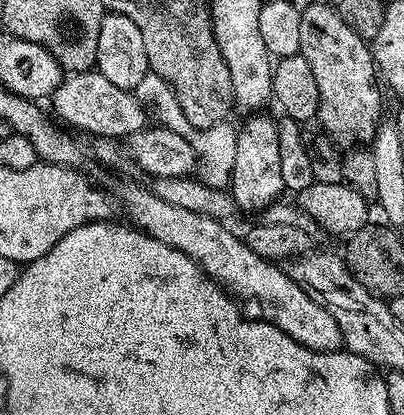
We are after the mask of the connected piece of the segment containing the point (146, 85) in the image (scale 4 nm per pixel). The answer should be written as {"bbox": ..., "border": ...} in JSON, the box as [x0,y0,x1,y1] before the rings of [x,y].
{"bbox":[136,73,238,188],"border":[[[153,73],[144,76],[136,88],[136,94],[138,102],[148,108],[149,114],[153,118],[154,115],[158,118],[155,120],[161,126],[172,129],[172,133],[180,133],[180,137],[184,137],[184,141],[188,141],[192,145],[198,158],[196,164],[197,180],[208,187],[229,188],[232,164],[236,162],[236,137],[238,133],[235,124],[227,121],[212,125],[208,129],[196,129],[196,125],[192,125],[192,121],[188,121],[188,117],[184,117],[184,109],[180,109],[180,101],[176,101],[176,93],[172,93],[172,85],[168,85],[168,81],[164,81],[164,77]]]}

